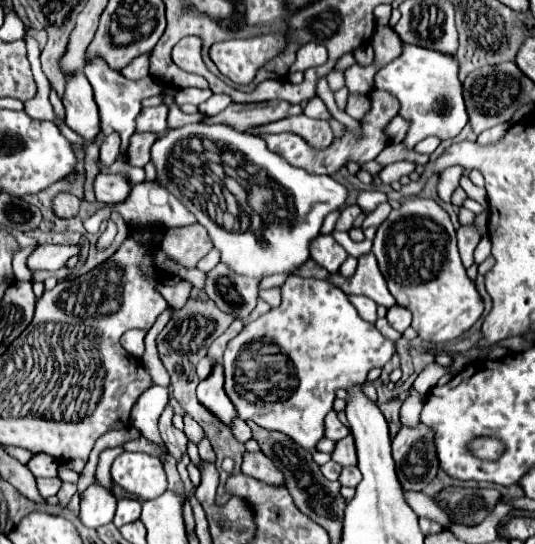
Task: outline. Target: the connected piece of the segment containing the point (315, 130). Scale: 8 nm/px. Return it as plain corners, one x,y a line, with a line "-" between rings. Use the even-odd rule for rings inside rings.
307,116
283,118
279,122
257,126
251,132
261,136
261,134
277,134
281,130
289,130
293,134
299,134
313,150
327,150
331,146
331,142
333,142
333,132
331,132
329,122
313,120
313,118
307,118

